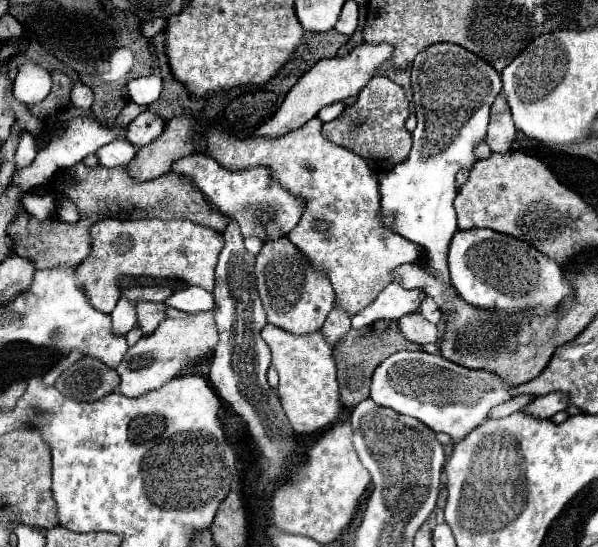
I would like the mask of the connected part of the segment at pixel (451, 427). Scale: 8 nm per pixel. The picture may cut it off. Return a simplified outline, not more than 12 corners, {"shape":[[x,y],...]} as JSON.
{"shape":[[398,351],[370,399],[458,443],[514,385]]}

